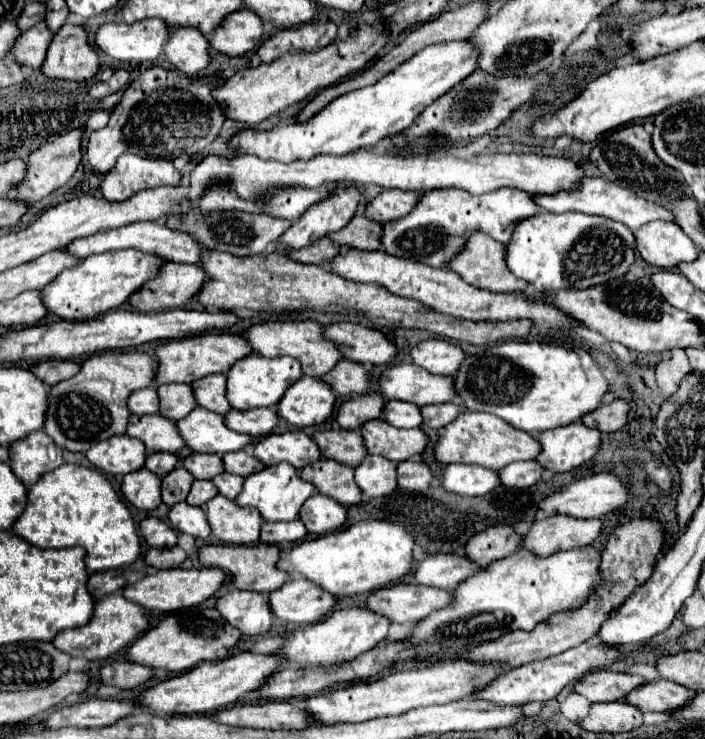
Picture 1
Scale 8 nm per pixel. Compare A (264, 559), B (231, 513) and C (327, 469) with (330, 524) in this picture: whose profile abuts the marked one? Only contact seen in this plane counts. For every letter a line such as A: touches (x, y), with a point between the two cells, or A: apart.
A: apart
B: apart
C: touches (333, 499)

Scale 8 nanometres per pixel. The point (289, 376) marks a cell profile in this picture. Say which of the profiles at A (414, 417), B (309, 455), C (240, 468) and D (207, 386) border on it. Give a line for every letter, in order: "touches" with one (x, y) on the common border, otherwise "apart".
A: apart
B: apart
C: apart
D: touches (225, 392)

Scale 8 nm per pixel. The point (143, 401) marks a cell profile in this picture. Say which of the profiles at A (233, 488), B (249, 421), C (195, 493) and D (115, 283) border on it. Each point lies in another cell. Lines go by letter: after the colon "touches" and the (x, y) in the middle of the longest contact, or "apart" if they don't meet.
A: apart
B: apart
C: apart
D: apart

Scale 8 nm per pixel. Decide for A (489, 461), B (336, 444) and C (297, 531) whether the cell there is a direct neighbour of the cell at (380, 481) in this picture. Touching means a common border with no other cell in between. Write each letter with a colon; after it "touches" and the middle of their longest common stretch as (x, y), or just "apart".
A: apart
B: touches (360, 460)
C: apart

